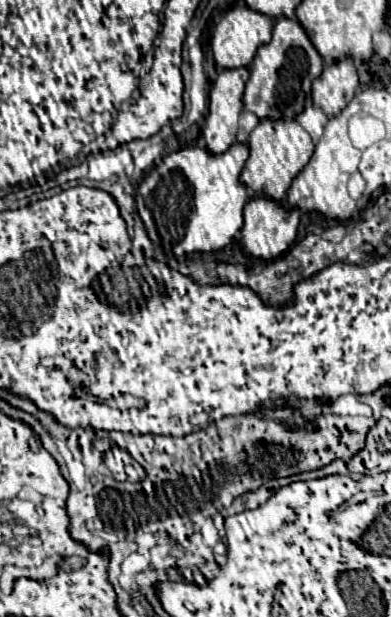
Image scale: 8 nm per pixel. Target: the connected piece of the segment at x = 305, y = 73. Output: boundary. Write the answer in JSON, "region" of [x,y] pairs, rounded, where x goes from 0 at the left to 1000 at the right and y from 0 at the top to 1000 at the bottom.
{"region":[[[714,28],[703,34],[693,66],[668,73],[642,99],[642,122],[621,154],[627,177],[647,180],[662,193],[754,193],[780,177],[795,151],[795,135],[806,131],[806,122],[816,122],[816,115],[826,115],[826,96],[790,66],[775,41],[760,31]]]}

